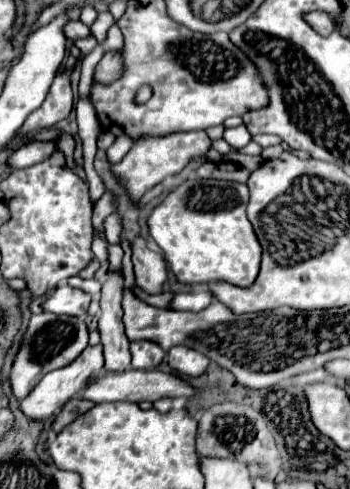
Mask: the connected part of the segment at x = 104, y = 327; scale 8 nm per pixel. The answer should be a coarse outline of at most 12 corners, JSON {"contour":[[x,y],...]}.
{"contour":[[109,273],[101,289],[99,333],[107,371],[127,371],[123,279]]}

